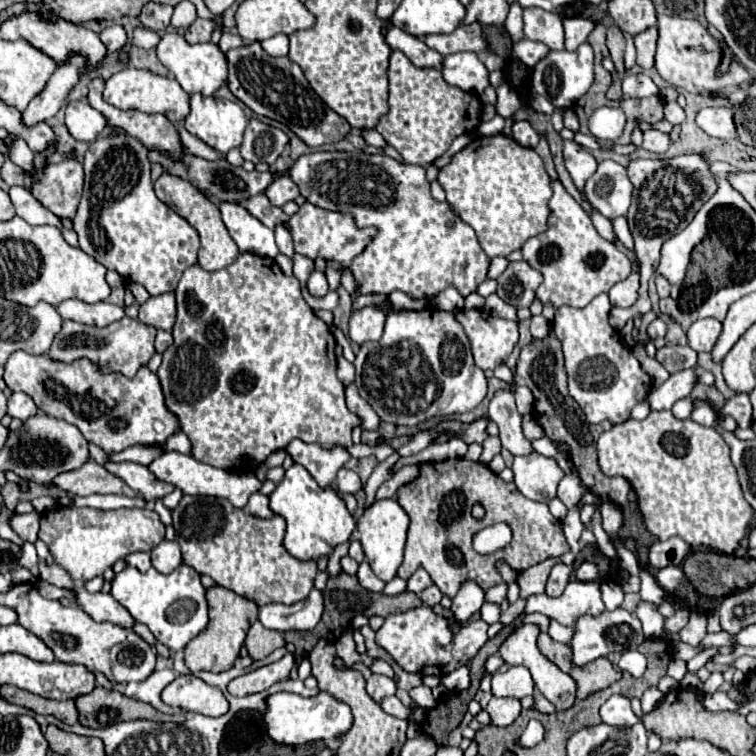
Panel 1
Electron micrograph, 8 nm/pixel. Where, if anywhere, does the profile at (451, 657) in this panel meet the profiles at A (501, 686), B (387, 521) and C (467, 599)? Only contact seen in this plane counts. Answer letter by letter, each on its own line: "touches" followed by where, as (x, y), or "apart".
A: apart
B: apart
C: touches (467, 621)

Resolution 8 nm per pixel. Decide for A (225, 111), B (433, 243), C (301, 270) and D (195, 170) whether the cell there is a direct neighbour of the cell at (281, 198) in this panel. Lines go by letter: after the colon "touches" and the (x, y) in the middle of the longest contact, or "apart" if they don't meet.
A: apart
B: touches (293, 182)
C: apart
D: touches (269, 184)

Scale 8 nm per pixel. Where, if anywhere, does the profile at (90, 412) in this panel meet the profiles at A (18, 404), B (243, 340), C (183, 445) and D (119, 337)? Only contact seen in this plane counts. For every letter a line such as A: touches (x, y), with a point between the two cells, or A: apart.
A: touches (30, 398)
B: touches (164, 401)
C: touches (169, 436)
D: touches (96, 366)

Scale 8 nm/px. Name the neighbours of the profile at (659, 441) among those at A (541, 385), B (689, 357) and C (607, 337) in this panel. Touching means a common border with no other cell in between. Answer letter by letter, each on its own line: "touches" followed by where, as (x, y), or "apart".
A: touches (600, 467)
B: apart
C: touches (620, 422)

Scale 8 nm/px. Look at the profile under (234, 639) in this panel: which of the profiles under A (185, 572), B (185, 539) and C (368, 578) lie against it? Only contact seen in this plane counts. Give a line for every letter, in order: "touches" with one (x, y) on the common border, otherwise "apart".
A: touches (205, 626)
B: touches (238, 594)
C: apart

